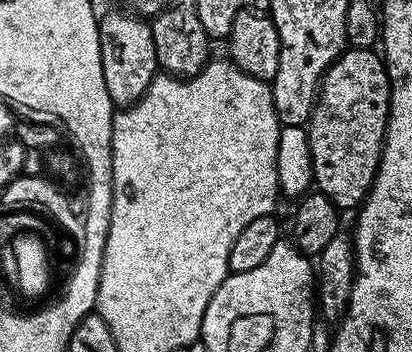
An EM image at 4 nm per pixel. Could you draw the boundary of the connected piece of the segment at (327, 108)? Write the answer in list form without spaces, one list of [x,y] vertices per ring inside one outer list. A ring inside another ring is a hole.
[[[372,48],[345,49],[320,80],[320,93],[306,127],[314,164],[314,186],[341,211],[355,211],[363,206],[376,179],[391,95],[388,67]]]

